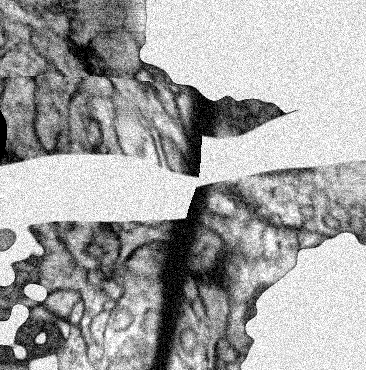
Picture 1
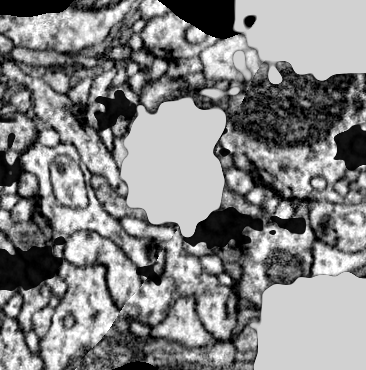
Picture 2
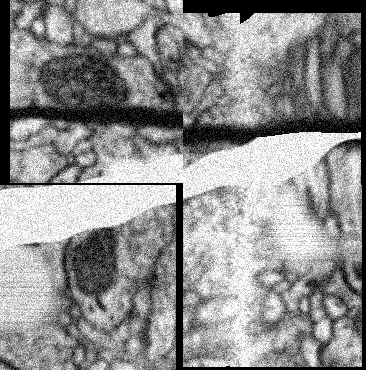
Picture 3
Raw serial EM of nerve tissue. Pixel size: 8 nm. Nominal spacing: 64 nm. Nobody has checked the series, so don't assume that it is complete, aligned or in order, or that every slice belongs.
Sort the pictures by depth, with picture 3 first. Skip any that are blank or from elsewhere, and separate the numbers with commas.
3, 2, 1

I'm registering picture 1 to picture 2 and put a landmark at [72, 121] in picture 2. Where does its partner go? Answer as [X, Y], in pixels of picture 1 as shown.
[77, 64]

